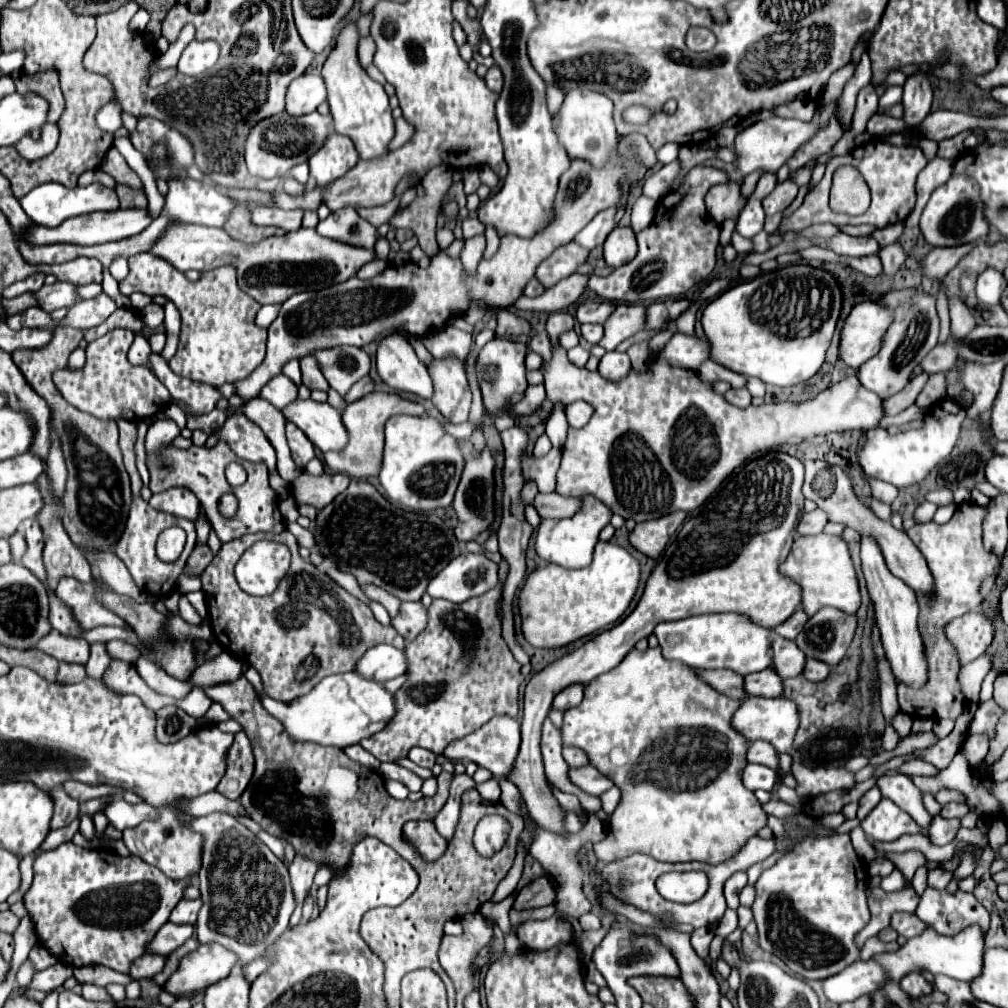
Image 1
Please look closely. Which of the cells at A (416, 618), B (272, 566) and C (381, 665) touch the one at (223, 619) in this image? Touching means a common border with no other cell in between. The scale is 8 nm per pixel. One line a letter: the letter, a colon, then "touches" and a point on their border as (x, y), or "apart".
A: touches (398, 632)
B: touches (278, 583)
C: touches (375, 646)

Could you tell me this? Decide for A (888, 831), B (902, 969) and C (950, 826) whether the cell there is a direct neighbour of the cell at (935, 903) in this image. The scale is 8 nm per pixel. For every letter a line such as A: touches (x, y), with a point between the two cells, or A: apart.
A: apart
B: touches (957, 932)
C: apart

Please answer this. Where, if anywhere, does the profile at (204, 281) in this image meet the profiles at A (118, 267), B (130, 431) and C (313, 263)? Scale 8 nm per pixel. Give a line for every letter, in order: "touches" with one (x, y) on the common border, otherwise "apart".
A: touches (128, 271)
B: apart
C: touches (237, 281)

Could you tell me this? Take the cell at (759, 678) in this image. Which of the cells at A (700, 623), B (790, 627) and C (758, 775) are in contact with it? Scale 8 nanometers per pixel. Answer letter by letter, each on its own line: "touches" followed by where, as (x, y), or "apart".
A: touches (758, 671)
B: apart
C: apart

